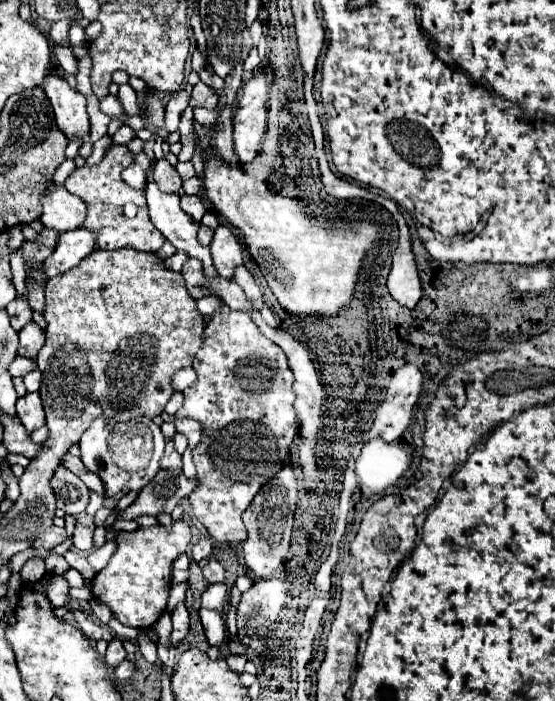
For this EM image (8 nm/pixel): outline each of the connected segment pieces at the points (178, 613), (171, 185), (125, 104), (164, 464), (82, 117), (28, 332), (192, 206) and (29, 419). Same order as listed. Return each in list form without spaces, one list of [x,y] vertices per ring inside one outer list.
[[[184,603],[176,605],[174,611],[170,613],[170,617],[172,617],[172,633],[170,633],[170,639],[168,639],[168,647],[178,647],[180,641],[188,633],[188,611],[186,611]]]
[[[166,159],[158,161],[158,167],[154,169],[154,179],[162,191],[180,191],[182,189],[180,175]]]
[[[122,83],[118,85],[118,99],[122,103],[122,109],[128,113],[128,115],[140,115],[140,107],[138,107],[138,99],[136,99],[136,93],[134,89],[128,85],[128,83]]]
[[[166,439],[166,451],[160,459],[160,467],[162,469],[182,469],[182,461],[180,461],[180,453],[174,449],[172,439]]]
[[[54,73],[46,75],[42,89],[52,103],[54,117],[56,117],[60,131],[68,139],[80,137],[80,139],[88,141],[90,139],[90,121],[88,121],[88,113],[86,113],[86,97],[82,93],[74,91],[66,83],[66,79],[62,79]]]
[[[30,321],[28,325],[24,325],[24,329],[18,333],[20,335],[20,345],[18,345],[18,355],[22,357],[30,357],[36,359],[38,351],[44,345],[44,329],[40,325],[36,325],[34,321]]]
[[[182,195],[180,205],[182,205],[182,211],[188,213],[194,219],[194,223],[202,221],[202,215],[206,213],[206,207],[204,207],[204,203],[198,195]]]
[[[28,393],[16,401],[16,415],[28,431],[36,431],[46,423],[42,401],[38,393]]]

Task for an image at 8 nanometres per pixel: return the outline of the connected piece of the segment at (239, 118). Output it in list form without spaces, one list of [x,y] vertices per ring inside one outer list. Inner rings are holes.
[[[258,69],[254,77],[242,87],[242,93],[236,99],[232,117],[232,141],[240,165],[250,163],[258,155],[260,141],[266,131],[266,103],[270,93],[270,81],[266,77],[268,73]]]

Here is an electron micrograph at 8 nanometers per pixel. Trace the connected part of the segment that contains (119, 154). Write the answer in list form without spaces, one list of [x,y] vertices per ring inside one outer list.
[[[112,145],[104,159],[94,167],[76,167],[70,177],[64,181],[64,187],[80,197],[86,203],[86,221],[82,223],[84,229],[96,233],[94,249],[118,249],[118,247],[134,247],[136,251],[158,251],[166,237],[150,223],[146,197],[142,189],[134,189],[126,185],[120,177],[122,169],[130,165],[134,155],[124,145]]]

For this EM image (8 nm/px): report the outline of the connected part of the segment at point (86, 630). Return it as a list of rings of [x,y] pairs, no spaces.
[[[76,611],[74,615],[76,615],[78,627],[82,629],[82,633],[84,633],[88,639],[92,639],[92,641],[104,639],[104,641],[108,641],[108,643],[114,639],[114,633],[108,629],[108,625],[94,625],[94,623],[88,621],[88,619],[84,617],[84,613],[80,613],[80,611]]]

